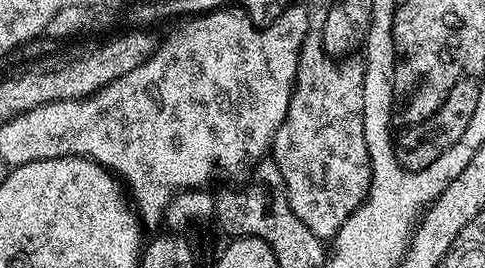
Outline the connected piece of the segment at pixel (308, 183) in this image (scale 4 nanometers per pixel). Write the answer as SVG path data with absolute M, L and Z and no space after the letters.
M309 34L305 38L305 42L301 46L301 50L299 51L299 65L297 66L297 74L295 75L295 89L291 92L291 101L289 102L289 110L285 114L285 118L281 122L281 126L277 130L277 134L273 138L273 142L271 143L271 151L269 153L270 159L275 159L274 167L279 171L281 174L281 178L283 179L283 185L285 186L285 190L287 191L287 197L289 198L289 206L293 210L293 214L297 214L297 218L301 220L301 222L305 222L305 226L309 226L309 230L313 230L313 234L317 234L319 239L327 242L330 241L332 238L335 237L339 233L339 228L342 224L345 223L349 217L352 216L354 212L358 210L360 206L363 205L363 200L367 197L367 192L371 189L371 159L369 158L369 146L365 142L365 118L363 115L365 114L365 98L363 97L363 64L357 62L354 64L354 59L347 58L340 62L336 57L330 56L325 50L325 46L323 45L322 39L318 35Z

